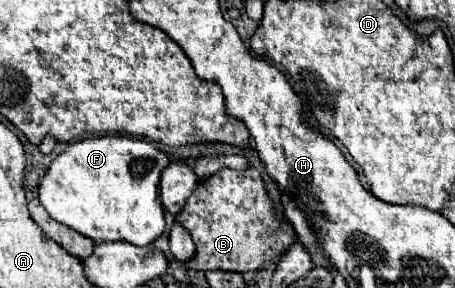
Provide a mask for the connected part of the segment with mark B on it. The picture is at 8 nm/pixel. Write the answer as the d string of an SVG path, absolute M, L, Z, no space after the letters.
M254 167L242 171L222 169L200 179L176 215L176 223L190 233L196 245L194 259L184 267L198 271L258 271L264 261L276 259L294 241L292 225L274 211L264 181Z

